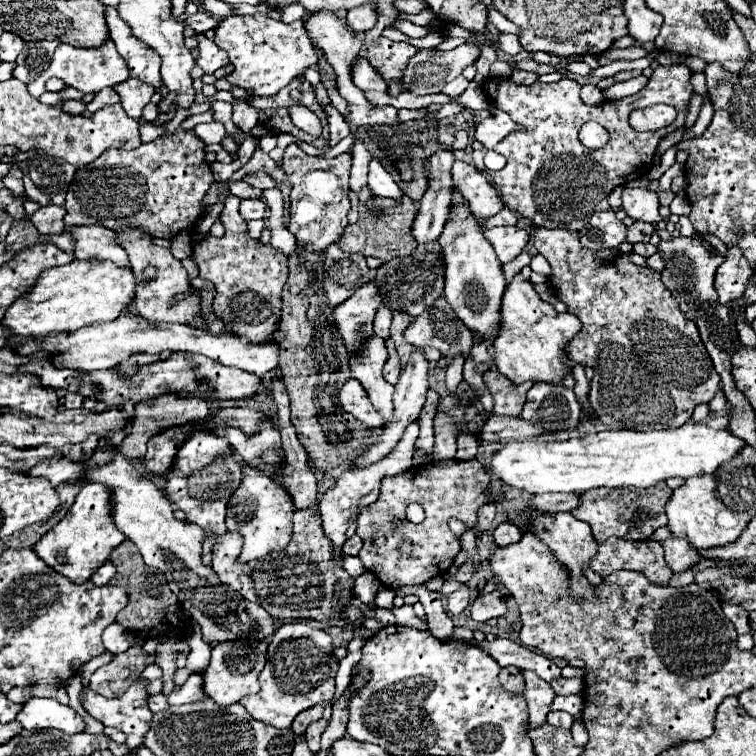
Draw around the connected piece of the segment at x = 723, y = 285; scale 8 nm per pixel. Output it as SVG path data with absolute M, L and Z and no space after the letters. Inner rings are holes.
M738 246L728 248L726 260L716 270L716 280L714 280L718 300L722 304L730 304L732 300L742 298L752 274L754 274L754 270L748 264L748 260L744 258L744 252Z

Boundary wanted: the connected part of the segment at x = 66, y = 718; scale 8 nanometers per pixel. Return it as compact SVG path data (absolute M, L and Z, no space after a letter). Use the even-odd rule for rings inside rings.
M30 698L16 720L20 720L26 730L56 728L66 734L78 734L86 730L86 722L76 710L52 698Z

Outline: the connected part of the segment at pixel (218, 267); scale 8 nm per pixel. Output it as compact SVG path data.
M230 194L220 214L226 234L222 238L206 236L204 242L194 248L192 258L200 268L200 278L212 282L216 288L216 300L212 304L214 314L230 328L230 332L246 334L246 338L262 342L278 330L282 314L280 294L288 280L288 264L280 250L248 238L246 220L240 216L238 206L240 198Z

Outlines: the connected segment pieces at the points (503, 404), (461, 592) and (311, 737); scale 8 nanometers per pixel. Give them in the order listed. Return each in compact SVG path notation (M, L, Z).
M486 370L482 374L482 378L494 398L494 414L520 416L522 406L526 402L526 392L530 390L532 382L524 382L524 384L514 386L504 374L498 374L498 370Z
M460 586L456 592L452 592L448 596L448 610L450 614L462 614L464 608L470 604L470 588L468 586Z
M318 720L318 722L312 722L308 726L308 730L306 730L306 742L308 742L308 746L310 746L312 752L318 752L320 750L320 736L326 730L328 722L330 720Z

